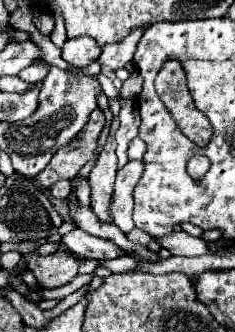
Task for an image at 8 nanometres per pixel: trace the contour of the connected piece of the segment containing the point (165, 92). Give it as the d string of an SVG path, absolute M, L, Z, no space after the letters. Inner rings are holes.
M171 60L161 68L155 79L155 89L183 134L195 144L205 146L213 136L213 128L205 114L195 110L193 98L185 84L185 74L177 60Z

